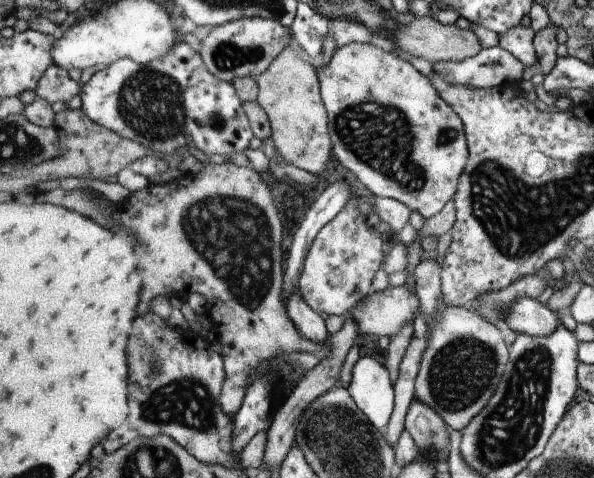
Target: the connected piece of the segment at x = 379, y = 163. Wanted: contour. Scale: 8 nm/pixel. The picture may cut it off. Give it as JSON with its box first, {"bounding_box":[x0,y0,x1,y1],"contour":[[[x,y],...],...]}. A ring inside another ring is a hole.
{"bounding_box":[320,44,468,220],"contour":[[[348,44],[334,52],[328,66],[320,68],[322,98],[330,114],[332,156],[346,168],[364,188],[378,198],[390,198],[404,204],[410,212],[418,212],[424,220],[432,218],[452,198],[458,176],[464,174],[468,146],[462,134],[462,120],[452,106],[440,98],[430,82],[412,68],[408,58],[374,44]]]}

